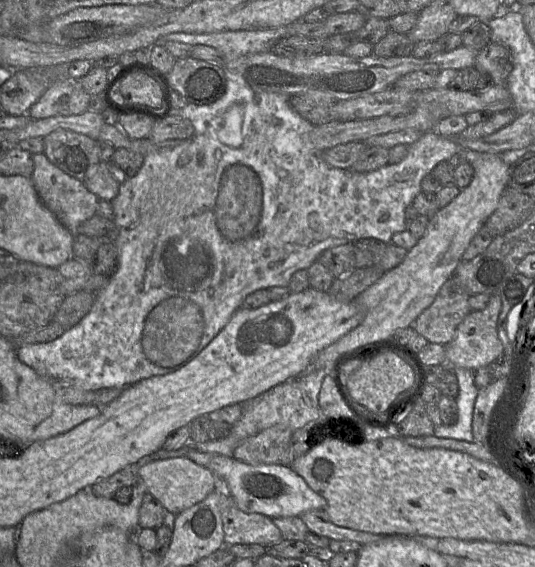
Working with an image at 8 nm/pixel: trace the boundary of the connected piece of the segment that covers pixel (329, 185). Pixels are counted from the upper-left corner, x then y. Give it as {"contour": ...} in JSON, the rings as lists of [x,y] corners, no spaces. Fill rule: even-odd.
{"contour":[[[226,68],[224,75],[225,91],[219,99],[206,105],[188,103],[182,109],[174,110],[173,115],[192,122],[193,136],[180,145],[161,147],[149,153],[145,156],[138,173],[120,184],[118,195],[111,201],[114,211],[113,221],[118,229],[115,244],[119,254],[119,263],[116,271],[110,276],[108,285],[95,295],[90,311],[79,323],[67,329],[63,335],[53,341],[25,344],[16,349],[19,361],[35,370],[39,375],[48,379],[67,380],[78,388],[95,392],[105,388],[126,388],[143,379],[177,370],[196,357],[215,338],[240,308],[244,299],[252,292],[275,286],[288,287],[295,272],[307,270],[318,256],[329,248],[366,238],[390,243],[395,233],[407,229],[405,210],[422,191],[422,179],[431,173],[436,165],[448,161],[462,148],[456,140],[457,137],[443,137],[436,131],[430,131],[409,145],[406,157],[399,163],[387,164],[367,173],[331,167],[322,158],[321,152],[323,151],[318,151],[310,140],[310,132],[314,125],[291,108],[289,96],[281,93],[255,91],[241,75]]]}

